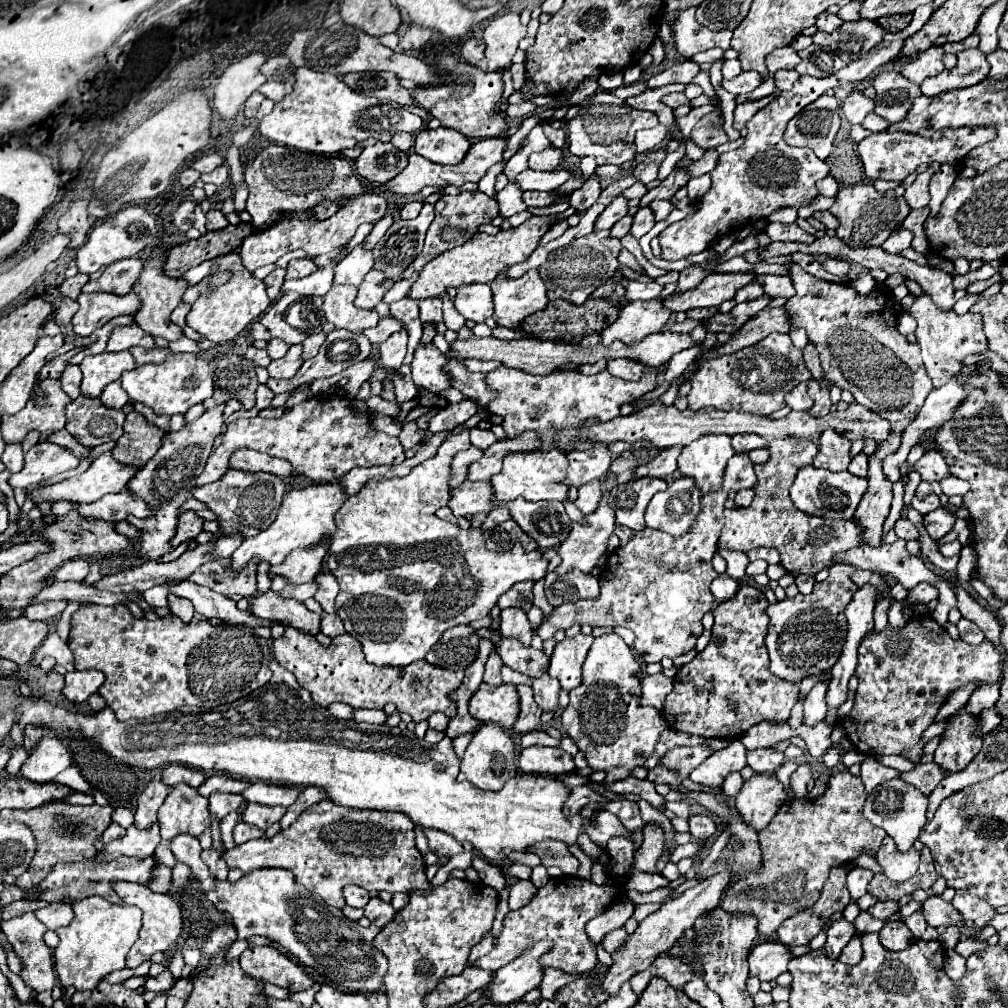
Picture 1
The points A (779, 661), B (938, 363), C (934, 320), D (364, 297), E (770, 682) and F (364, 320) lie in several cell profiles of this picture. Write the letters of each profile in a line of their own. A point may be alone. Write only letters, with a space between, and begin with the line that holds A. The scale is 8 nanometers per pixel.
A
B C
D
E
F

